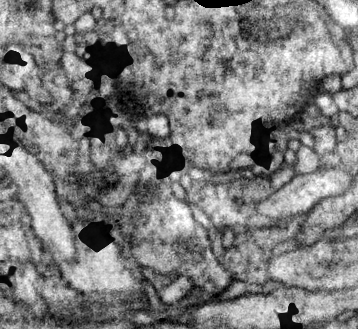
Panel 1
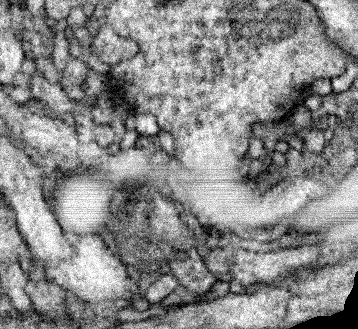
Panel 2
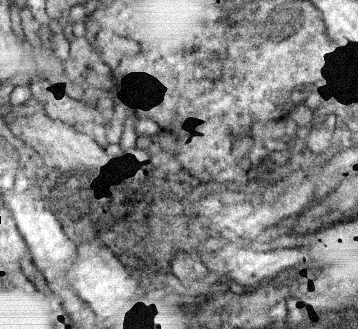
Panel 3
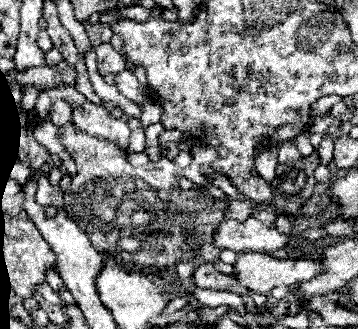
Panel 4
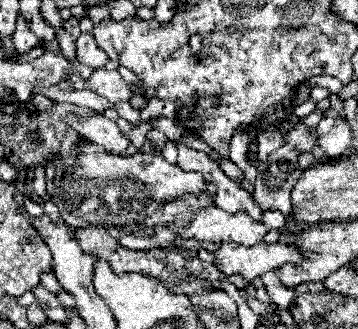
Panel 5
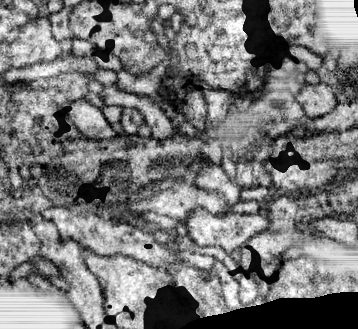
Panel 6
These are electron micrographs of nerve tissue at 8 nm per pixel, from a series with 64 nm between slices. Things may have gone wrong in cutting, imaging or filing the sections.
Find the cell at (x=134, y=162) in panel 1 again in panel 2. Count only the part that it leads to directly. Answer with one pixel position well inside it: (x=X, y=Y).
(x=75, y=172)

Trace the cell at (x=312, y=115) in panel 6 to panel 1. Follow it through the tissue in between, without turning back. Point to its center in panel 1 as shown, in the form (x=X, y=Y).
(x=324, y=139)

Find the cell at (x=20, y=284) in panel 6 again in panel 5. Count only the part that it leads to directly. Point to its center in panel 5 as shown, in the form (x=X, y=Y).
(x=35, y=314)

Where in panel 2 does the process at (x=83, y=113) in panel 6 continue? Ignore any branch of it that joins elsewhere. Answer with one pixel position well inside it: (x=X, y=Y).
(x=51, y=93)

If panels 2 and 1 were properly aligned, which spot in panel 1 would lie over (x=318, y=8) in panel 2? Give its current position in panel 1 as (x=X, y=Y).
(x=326, y=5)

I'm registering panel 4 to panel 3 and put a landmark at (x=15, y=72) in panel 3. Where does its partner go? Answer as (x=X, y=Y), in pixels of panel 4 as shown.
(x=41, y=78)

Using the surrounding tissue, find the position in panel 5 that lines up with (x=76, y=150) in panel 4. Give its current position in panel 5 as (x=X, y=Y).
(x=60, y=145)

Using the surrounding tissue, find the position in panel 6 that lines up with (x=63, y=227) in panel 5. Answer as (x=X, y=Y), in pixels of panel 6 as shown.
(x=43, y=208)

